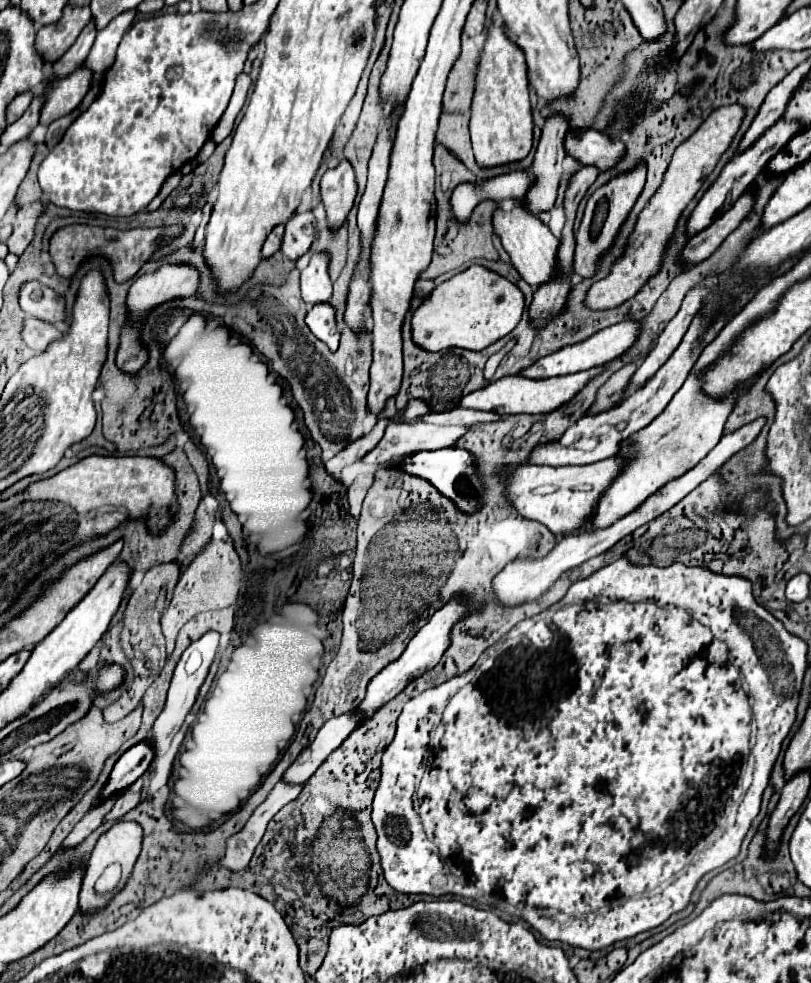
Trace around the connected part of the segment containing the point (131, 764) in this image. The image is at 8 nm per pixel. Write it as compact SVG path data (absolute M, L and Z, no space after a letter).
M140 742L130 750L126 750L116 762L98 800L102 802L102 798L110 798L110 794L118 796L122 794L122 790L130 788L148 770L152 758L154 758L154 750L150 748L150 742Z

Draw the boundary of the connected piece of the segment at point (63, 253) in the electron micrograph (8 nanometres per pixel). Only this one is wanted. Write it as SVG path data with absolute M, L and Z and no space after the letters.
M68 226L58 230L50 240L50 256L56 266L56 272L62 278L72 278L76 274L78 264L88 256L104 256L110 266L114 280L118 284L132 280L142 264L150 260L150 256L160 248L166 246L170 240L182 234L180 226L160 226L160 228L134 228L134 230L114 230L114 228L98 228L98 226Z

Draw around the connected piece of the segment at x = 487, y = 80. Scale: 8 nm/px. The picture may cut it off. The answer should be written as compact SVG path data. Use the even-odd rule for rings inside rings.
M488 26L488 36L476 72L476 94L470 114L470 134L476 164L480 168L504 166L524 160L532 150L532 114L526 60L522 50L510 42L502 28Z

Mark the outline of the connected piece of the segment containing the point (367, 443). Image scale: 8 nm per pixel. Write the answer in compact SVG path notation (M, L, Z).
M380 418L368 436L352 442L346 450L342 450L342 452L336 454L332 460L328 460L328 462L324 464L326 472L328 472L334 480L342 482L340 470L342 470L344 466L348 466L348 464L358 462L362 456L366 456L366 454L380 442L380 438L382 438L382 434L384 434L384 430L386 430L386 422L388 422L386 418Z

